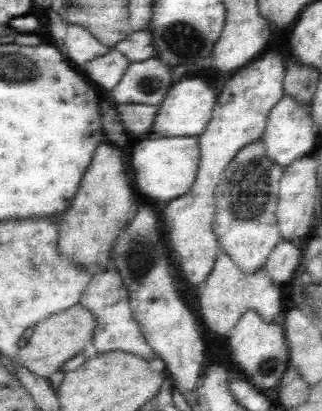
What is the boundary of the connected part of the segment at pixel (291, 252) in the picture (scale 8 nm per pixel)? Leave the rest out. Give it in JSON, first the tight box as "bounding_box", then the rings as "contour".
{"bounding_box":[262,240,301,287],"contour":[[[281,240],[271,251],[262,270],[271,279],[273,286],[285,287],[285,284],[295,276],[301,257],[301,250],[291,241]]]}

